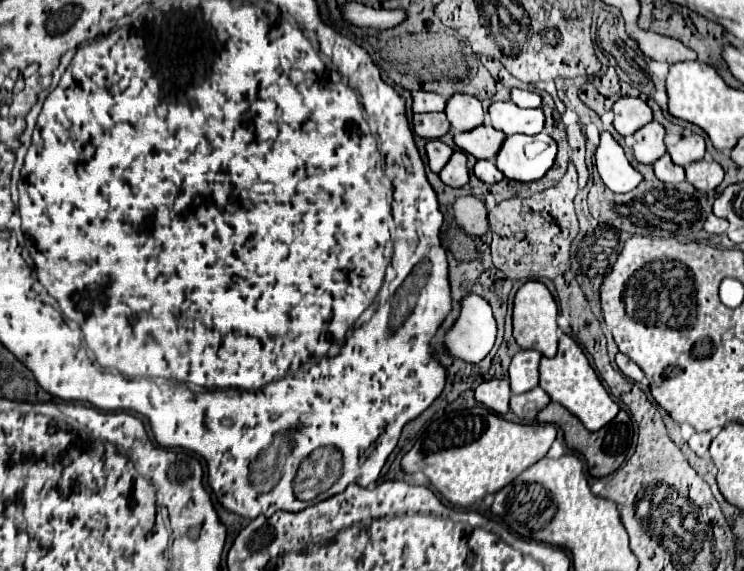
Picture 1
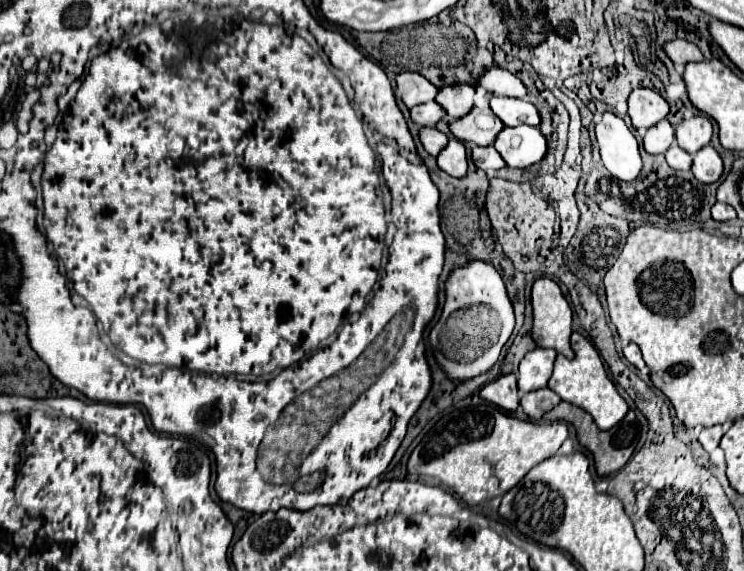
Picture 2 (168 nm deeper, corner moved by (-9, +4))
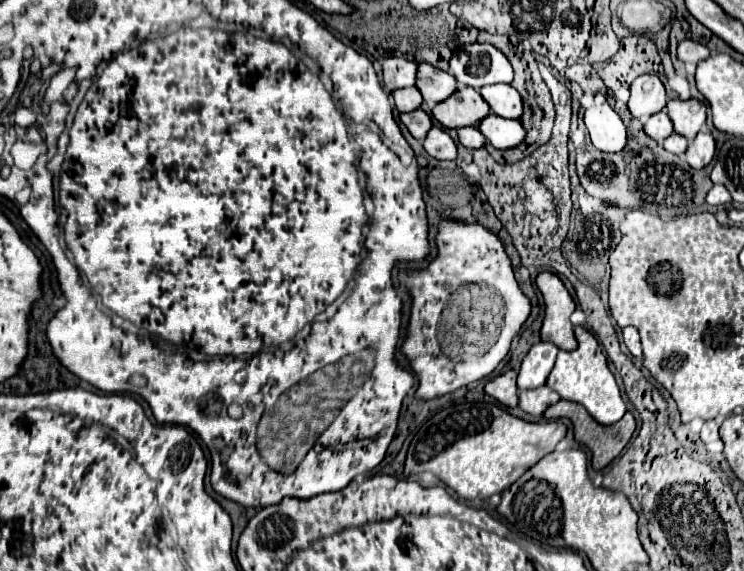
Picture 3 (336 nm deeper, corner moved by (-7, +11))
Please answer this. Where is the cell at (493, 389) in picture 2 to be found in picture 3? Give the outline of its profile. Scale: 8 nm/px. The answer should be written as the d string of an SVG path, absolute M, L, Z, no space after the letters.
M507 370L505 374L489 380L485 384L485 392L495 398L497 402L501 402L503 406L515 408L517 406L517 384L515 384L517 372L515 370Z

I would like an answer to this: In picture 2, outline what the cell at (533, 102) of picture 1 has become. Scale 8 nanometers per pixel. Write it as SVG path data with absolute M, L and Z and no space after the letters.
M493 63L493 67L489 67L485 73L481 73L477 77L477 85L479 89L485 89L487 93L493 95L507 95L507 97L525 97L527 89L521 83L519 77L515 77L511 71L499 67L497 63Z

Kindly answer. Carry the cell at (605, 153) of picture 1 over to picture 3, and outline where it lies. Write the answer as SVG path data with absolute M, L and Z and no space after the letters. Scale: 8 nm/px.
M603 94L595 96L591 108L585 110L585 126L591 142L601 152L623 152L627 146L627 128L619 114L609 106Z

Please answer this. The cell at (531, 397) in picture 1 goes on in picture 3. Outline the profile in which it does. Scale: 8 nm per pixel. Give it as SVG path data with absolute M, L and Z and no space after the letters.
M539 386L533 390L521 390L519 392L519 408L531 416L541 416L559 398L561 396L555 390L551 390L549 386Z

